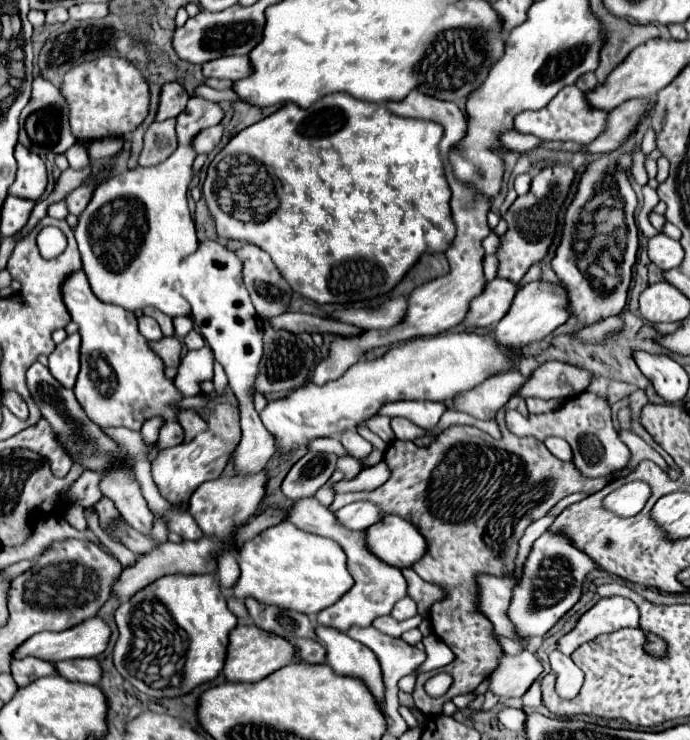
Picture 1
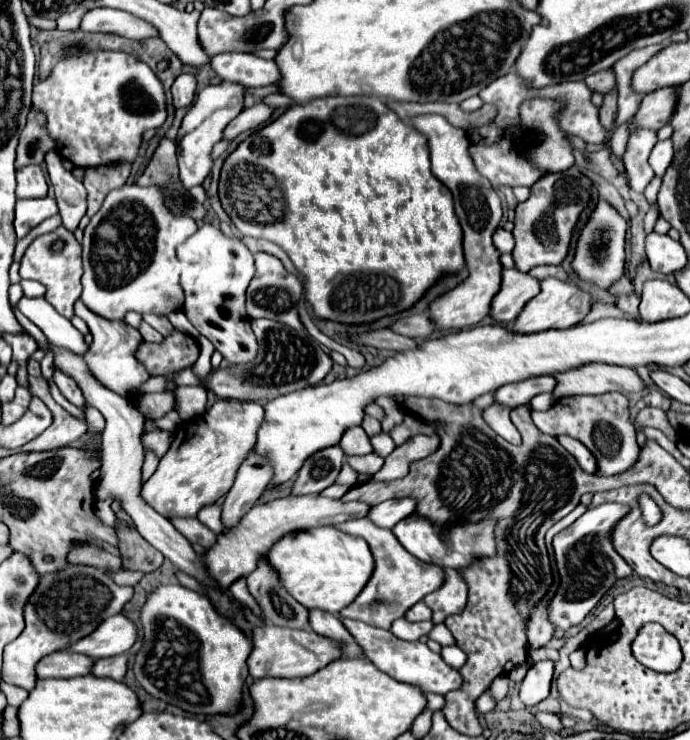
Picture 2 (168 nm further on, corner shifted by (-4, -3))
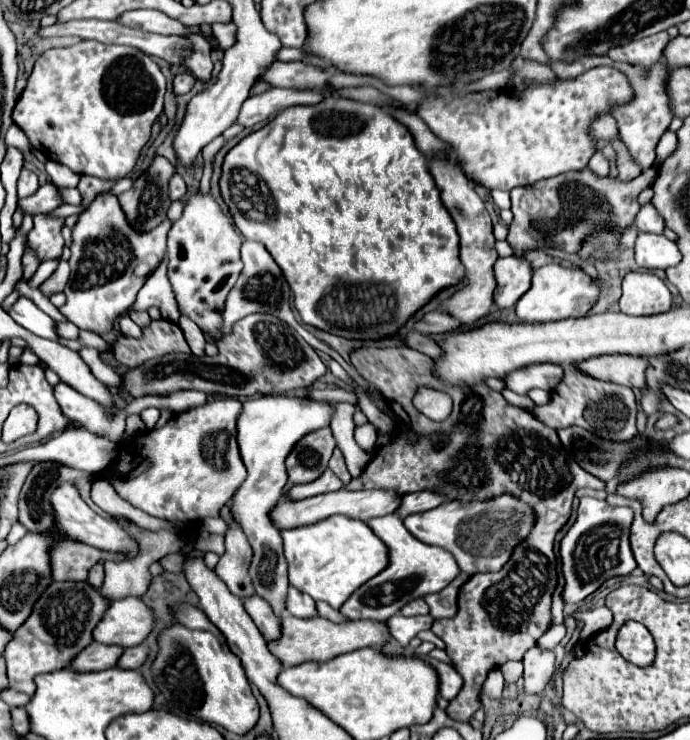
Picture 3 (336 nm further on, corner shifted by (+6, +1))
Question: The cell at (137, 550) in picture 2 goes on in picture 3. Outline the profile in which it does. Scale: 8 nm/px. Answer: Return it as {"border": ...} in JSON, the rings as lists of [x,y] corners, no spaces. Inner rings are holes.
{"border":[[[97,563],[89,571],[87,582],[93,585],[97,590],[100,590],[104,579],[104,567],[102,564]]]}

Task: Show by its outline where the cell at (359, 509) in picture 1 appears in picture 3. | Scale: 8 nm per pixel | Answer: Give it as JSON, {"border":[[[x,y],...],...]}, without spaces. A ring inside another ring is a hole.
{"border":[[[433,491],[407,493],[407,495],[401,495],[401,501],[399,501],[399,507],[395,509],[395,515],[401,517],[401,519],[405,519],[407,515],[433,509],[433,507],[441,505],[443,501],[445,501],[445,497],[439,495],[439,493],[433,493]]]}

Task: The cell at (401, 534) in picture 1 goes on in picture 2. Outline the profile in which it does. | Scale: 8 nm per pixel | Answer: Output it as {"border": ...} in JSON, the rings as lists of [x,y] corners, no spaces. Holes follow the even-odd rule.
{"border":[[[411,515],[397,523],[393,527],[393,533],[401,541],[401,545],[415,555],[417,559],[425,559],[427,563],[435,563],[441,567],[451,569],[463,569],[469,567],[473,561],[481,557],[497,555],[497,543],[495,543],[495,519],[481,519],[477,523],[465,523],[465,525],[451,525],[451,527],[439,527],[431,523],[429,519],[421,515]]]}

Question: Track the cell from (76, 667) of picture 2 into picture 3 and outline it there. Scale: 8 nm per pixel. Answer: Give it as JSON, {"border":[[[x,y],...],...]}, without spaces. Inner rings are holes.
{"border":[[[91,643],[89,647],[85,647],[79,655],[75,655],[71,659],[69,669],[77,671],[77,673],[85,673],[85,671],[103,671],[109,667],[115,667],[117,663],[117,655],[121,655],[123,647],[113,647],[113,645],[101,645],[101,643]]]}

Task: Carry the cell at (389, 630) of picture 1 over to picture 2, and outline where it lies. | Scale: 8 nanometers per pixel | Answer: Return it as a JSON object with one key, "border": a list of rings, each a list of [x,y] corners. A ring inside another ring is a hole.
{"border":[[[397,619],[391,625],[391,633],[403,641],[417,641],[419,637],[427,635],[433,629],[433,621],[421,621],[421,623],[411,623],[407,619]]]}

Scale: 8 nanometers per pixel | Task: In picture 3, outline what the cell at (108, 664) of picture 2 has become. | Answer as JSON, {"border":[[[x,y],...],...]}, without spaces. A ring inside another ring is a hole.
{"border":[[[137,645],[137,647],[129,647],[123,651],[123,655],[117,661],[119,669],[139,669],[147,657],[147,645]]]}

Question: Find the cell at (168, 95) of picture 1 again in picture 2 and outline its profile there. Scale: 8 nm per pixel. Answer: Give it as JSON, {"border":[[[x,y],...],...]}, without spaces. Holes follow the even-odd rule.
{"border":[[[183,73],[175,79],[173,87],[171,87],[171,93],[173,93],[173,105],[175,107],[189,107],[195,99],[195,85],[197,85],[197,79],[195,75],[189,75],[189,73]]]}

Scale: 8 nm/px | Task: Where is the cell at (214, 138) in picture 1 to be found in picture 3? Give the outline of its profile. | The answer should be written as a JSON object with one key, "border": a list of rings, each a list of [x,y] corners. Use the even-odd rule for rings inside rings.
{"border":[[[267,89],[259,95],[253,95],[249,99],[245,99],[245,103],[241,105],[237,123],[243,127],[253,127],[255,123],[261,123],[265,119],[269,119],[271,115],[277,115],[279,111],[283,111],[285,107],[291,105],[313,105],[319,103],[323,99],[323,95],[315,93],[315,91],[297,91],[297,89]]]}

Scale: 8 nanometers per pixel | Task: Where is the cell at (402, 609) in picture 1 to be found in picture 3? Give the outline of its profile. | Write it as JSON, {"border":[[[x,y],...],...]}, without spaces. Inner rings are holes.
{"border":[[[413,599],[401,609],[401,615],[425,615],[425,613],[429,613],[429,607],[423,599]]]}

